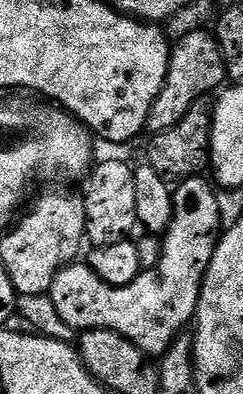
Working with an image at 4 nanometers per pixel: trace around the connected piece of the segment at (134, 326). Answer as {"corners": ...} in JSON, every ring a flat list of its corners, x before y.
{"corners":[[197,176,183,179,172,191,174,216,168,225,168,231,162,235,161,258,152,270,141,269,140,275,125,286,106,284,86,264,69,264,54,276,50,291,52,306,56,314,76,332,88,330,113,330,126,340,132,341,147,356,162,356,170,344,185,329,184,326,196,317,196,305,200,299,200,285,204,283,204,274,216,251,217,241,222,233,217,187,207,177]]}

